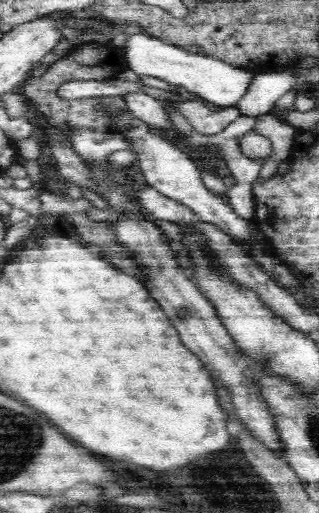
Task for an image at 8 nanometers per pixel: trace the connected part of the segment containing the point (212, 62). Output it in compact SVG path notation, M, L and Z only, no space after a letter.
M145 32L130 35L126 43L126 56L130 69L136 75L156 80L157 83L191 91L196 98L222 106L235 106L252 86L257 70L244 65L233 65L209 54L189 53L182 46L173 45Z

